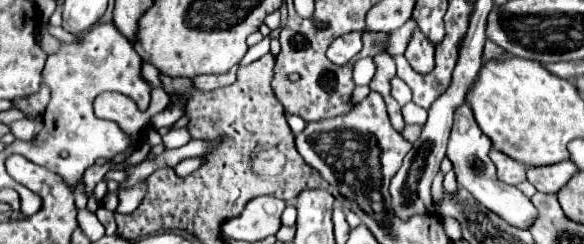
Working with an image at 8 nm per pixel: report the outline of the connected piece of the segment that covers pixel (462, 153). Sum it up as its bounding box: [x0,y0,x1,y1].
[447,102,537,228]

